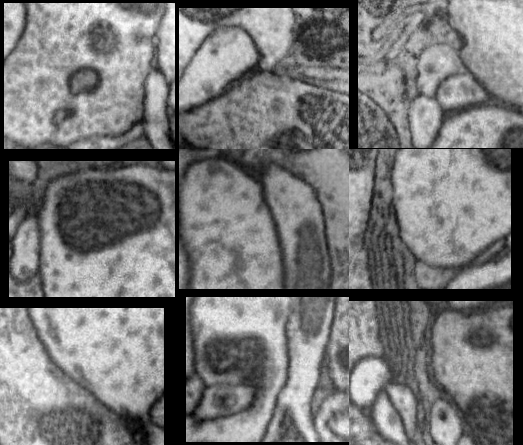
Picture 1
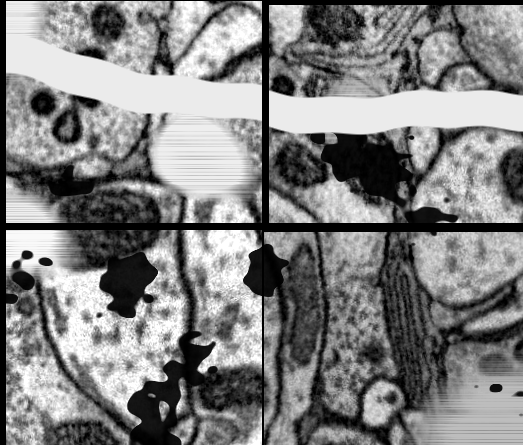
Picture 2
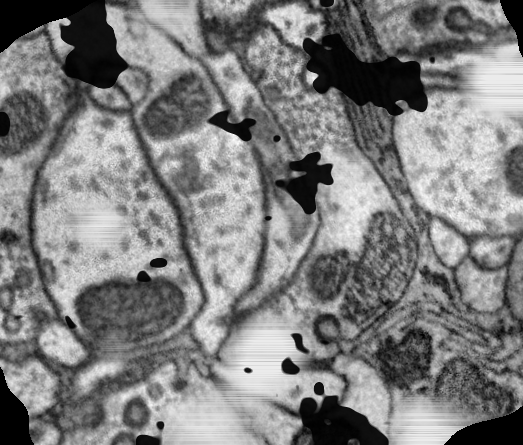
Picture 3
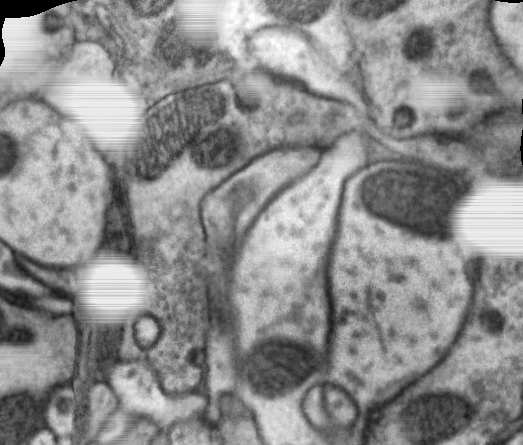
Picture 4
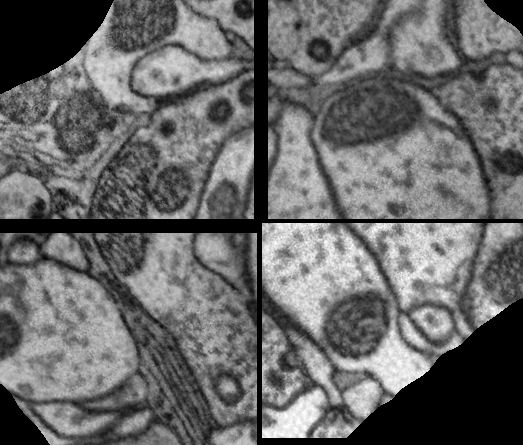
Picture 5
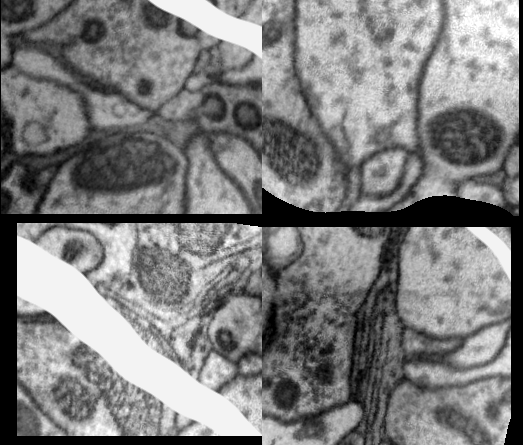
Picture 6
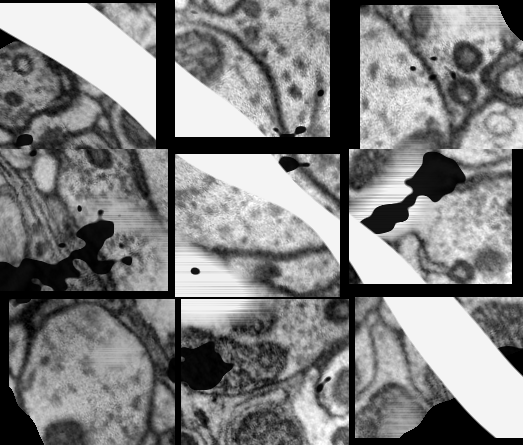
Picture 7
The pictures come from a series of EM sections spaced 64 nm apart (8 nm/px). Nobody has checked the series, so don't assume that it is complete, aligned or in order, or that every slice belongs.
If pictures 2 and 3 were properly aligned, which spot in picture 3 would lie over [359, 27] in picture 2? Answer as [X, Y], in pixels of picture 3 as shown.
[421, 349]

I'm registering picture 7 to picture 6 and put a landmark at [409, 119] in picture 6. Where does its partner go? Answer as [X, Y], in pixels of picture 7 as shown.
[246, 36]

